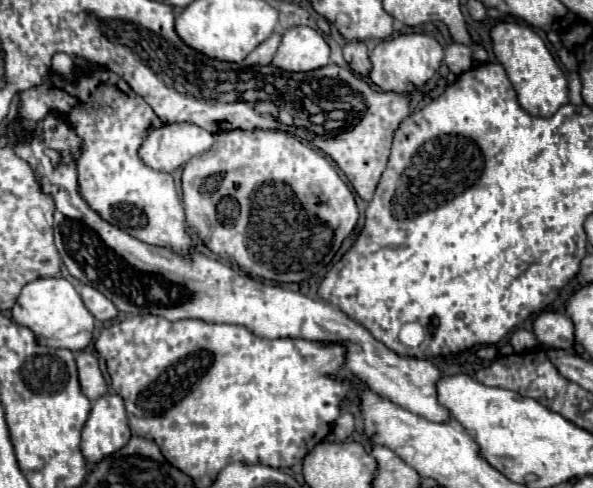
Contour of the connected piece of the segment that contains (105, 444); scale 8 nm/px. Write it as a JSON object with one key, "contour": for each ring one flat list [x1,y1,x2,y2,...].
{"contour":[[105,394,93,402,89,418,81,432,81,452,89,462,123,448,131,438,125,406,119,394]]}

